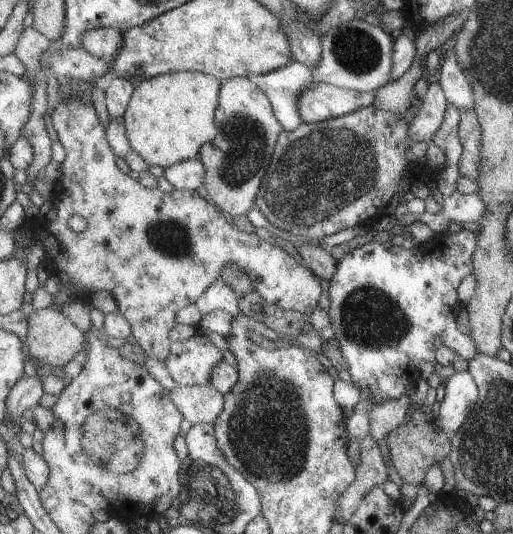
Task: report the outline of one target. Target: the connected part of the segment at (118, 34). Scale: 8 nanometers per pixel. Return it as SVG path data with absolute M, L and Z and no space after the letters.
M96 28L83 36L83 47L93 55L112 60L124 46L124 33L115 28Z

